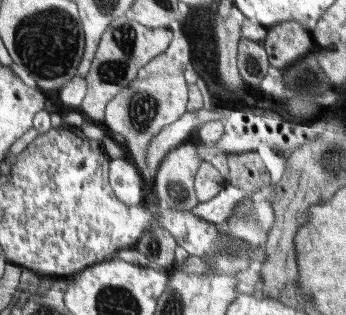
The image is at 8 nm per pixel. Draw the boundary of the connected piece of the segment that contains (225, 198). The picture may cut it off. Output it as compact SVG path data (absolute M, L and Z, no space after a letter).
M227 184L211 201L199 203L191 211L196 217L220 227L228 223L236 213L236 207L245 200L245 197L247 193L244 190Z

